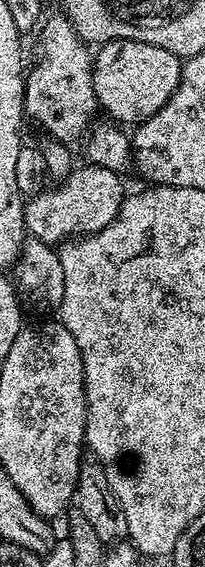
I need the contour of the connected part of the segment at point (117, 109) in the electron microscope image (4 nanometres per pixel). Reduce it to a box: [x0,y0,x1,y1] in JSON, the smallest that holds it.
[93,39,182,125]

